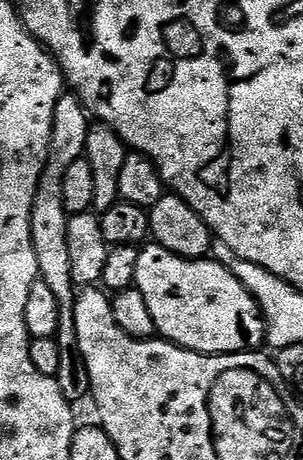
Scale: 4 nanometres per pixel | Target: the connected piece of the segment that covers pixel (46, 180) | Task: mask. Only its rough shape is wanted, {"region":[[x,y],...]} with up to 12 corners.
{"region":[[54,106],[46,166],[30,210],[38,278],[74,322],[78,285],[62,182],[84,159],[90,113]]}

